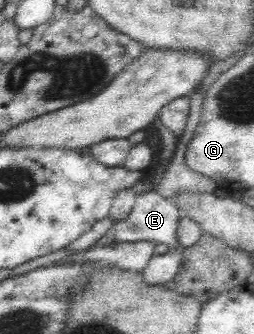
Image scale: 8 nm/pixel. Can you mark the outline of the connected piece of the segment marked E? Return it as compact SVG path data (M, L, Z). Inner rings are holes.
M157 191L142 193L135 198L134 206L130 214L116 222L101 238L98 238L89 250L100 248L114 242L138 242L152 241L160 244L168 244L170 248L178 247L178 250L184 251L184 246L179 246L175 237L177 222L180 220L180 211L174 201L165 200Z

